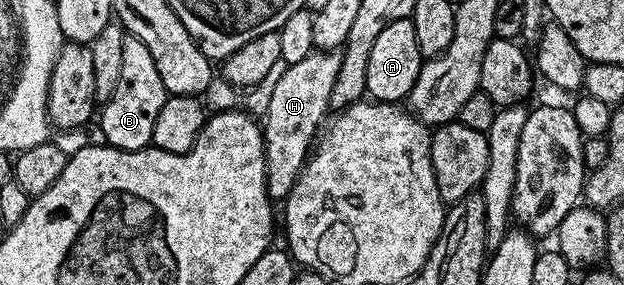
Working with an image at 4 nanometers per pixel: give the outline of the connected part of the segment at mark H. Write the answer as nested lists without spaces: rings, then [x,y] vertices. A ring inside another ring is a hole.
[[[315,50],[308,58],[304,58],[304,62],[288,64],[280,82],[276,82],[268,110],[260,124],[264,153],[264,191],[271,201],[285,201],[302,172],[302,165],[306,163],[312,145],[327,119],[326,112],[331,109],[329,98],[336,83],[336,74],[340,74],[341,61],[341,55],[337,51]]]

